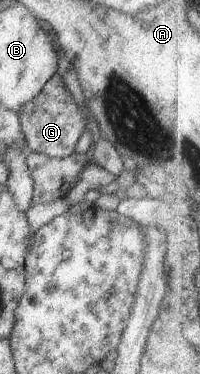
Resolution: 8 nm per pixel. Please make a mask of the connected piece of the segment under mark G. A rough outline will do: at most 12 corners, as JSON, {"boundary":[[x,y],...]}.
{"boundary":[[53,73],[17,113],[27,152],[63,158],[85,127]]}

